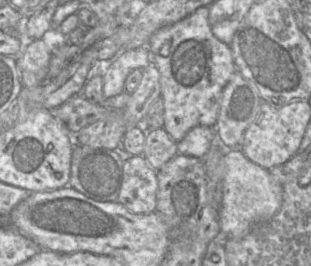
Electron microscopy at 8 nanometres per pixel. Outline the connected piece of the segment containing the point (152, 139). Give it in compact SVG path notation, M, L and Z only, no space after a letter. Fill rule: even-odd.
M163 127L147 132L143 156L153 169L160 170L177 154L177 142Z

